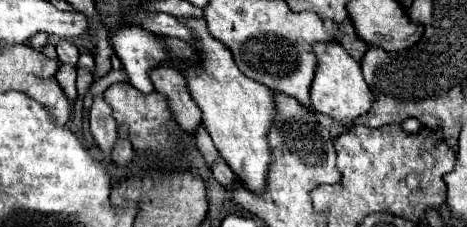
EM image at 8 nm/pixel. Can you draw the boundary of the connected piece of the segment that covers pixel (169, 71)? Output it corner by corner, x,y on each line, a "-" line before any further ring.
160,65
160,67
152,69
150,77
152,77
154,89
168,97
168,103
170,103
176,123
188,133
198,129
198,125
202,121
202,113
200,113
198,105
194,103
194,99
190,97
186,79
182,77
182,73
174,67

